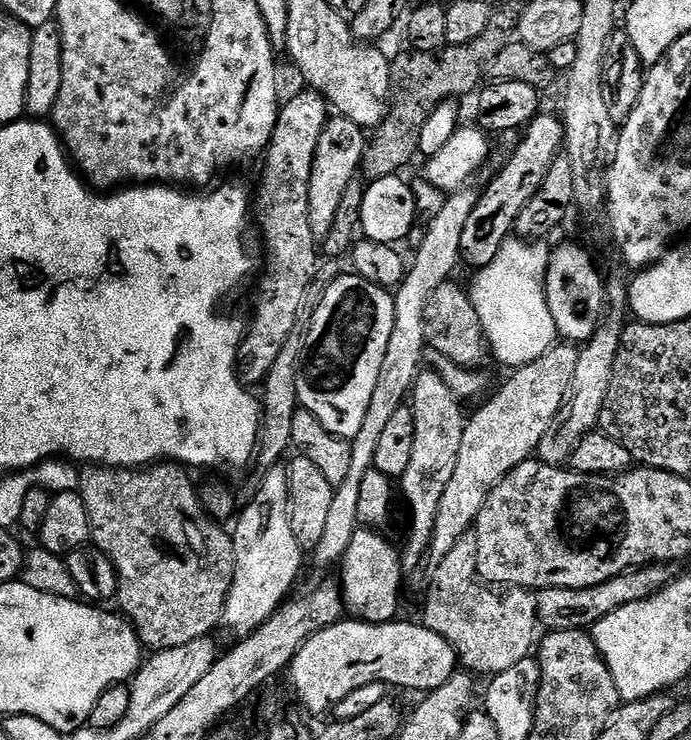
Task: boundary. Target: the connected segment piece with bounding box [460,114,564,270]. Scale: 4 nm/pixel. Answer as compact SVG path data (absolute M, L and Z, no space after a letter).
M537 114L523 129L524 141L512 152L512 157L504 164L504 169L489 182L484 193L479 193L474 210L470 210L470 219L466 221L466 230L462 230L462 246L460 259L472 270L490 266L494 262L498 250L513 235L518 214L538 194L538 186L542 186L542 178L550 170L550 166L561 155L564 147L564 122L559 115L544 116Z

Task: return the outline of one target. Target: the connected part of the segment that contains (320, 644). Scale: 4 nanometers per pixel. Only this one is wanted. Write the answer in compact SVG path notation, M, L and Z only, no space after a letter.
M342 618L337 624L318 629L304 643L286 676L292 679L292 688L305 709L331 713L346 694L361 686L370 686L370 682L387 684L392 690L409 688L412 692L427 694L450 682L457 670L454 646L423 622L411 624L397 618L391 624L367 624L365 620Z

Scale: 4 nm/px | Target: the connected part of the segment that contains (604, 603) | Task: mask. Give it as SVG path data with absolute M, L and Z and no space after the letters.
M648 564L644 568L633 568L630 572L623 572L618 574L614 578L610 578L606 582L602 582L598 586L590 586L589 588L541 588L535 593L536 598L536 619L541 625L545 624L545 629L561 632L562 630L591 630L593 626L597 624L602 618L606 618L606 614L614 614L614 610L622 610L622 606L630 606L630 602L642 602L642 598L650 598L654 594L661 592L664 587L666 587L670 581L674 578L673 569L666 564Z

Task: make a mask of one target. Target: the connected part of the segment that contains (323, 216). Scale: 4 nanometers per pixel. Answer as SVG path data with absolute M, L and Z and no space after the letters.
M342 115L331 117L318 140L318 154L314 154L314 170L310 174L310 230L317 238L330 234L334 220L338 218L338 206L342 203L342 194L346 194L346 186L357 179L364 163L364 150L366 147L365 129L359 128Z

